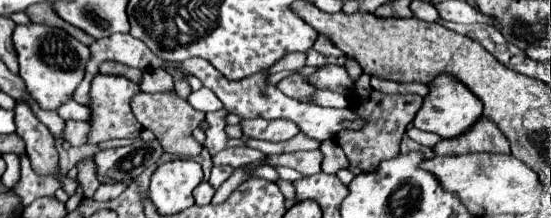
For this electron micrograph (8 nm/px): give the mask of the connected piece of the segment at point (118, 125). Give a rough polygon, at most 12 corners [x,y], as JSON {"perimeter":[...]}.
{"perimeter":[[94,77],[88,143],[138,139],[126,77]]}

